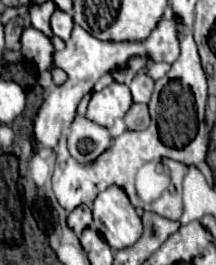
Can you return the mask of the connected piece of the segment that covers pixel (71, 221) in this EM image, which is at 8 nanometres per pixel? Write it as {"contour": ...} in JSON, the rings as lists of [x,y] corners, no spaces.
{"contour":[[[79,206],[67,216],[67,226],[79,236],[91,224],[91,210],[87,206]]]}

